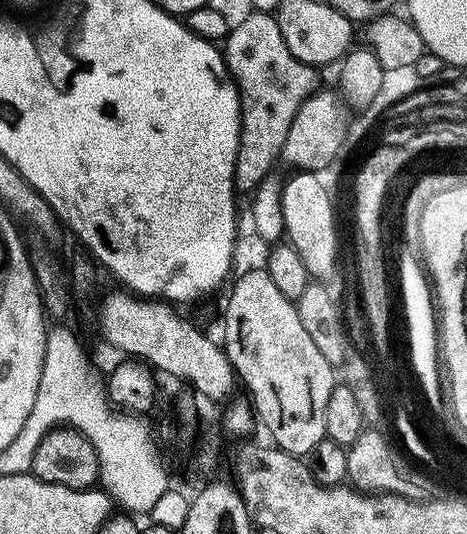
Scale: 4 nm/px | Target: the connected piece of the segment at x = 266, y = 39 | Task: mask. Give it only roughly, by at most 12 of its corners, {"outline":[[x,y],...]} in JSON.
{"outline":[[246,18],[224,42],[242,95],[234,184],[273,175],[319,89],[277,29]]}

